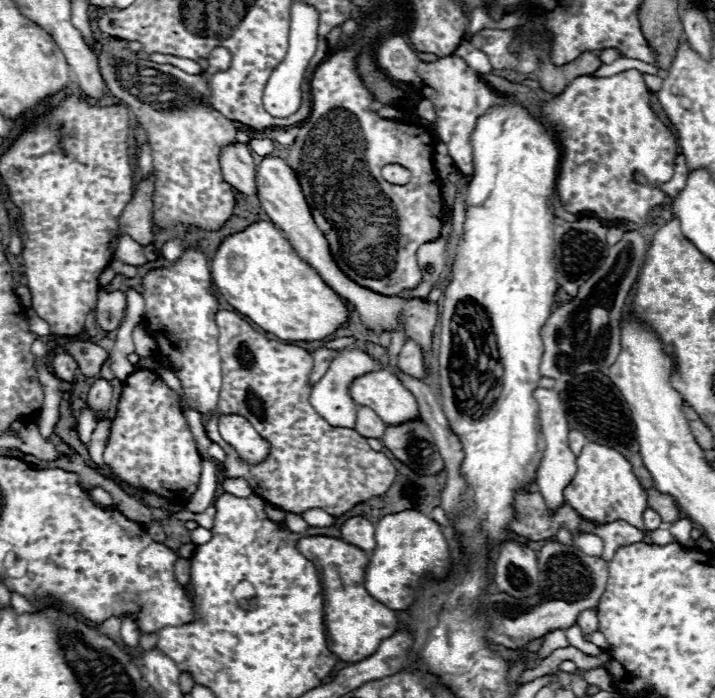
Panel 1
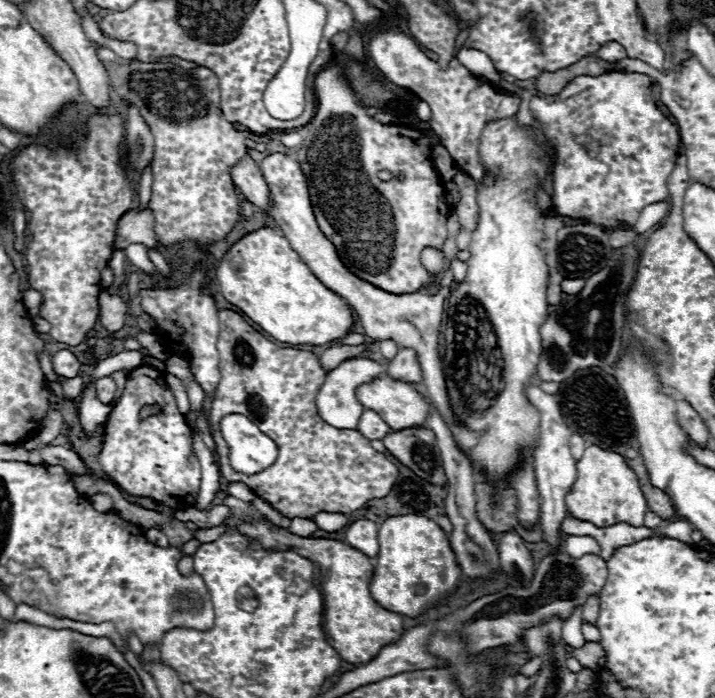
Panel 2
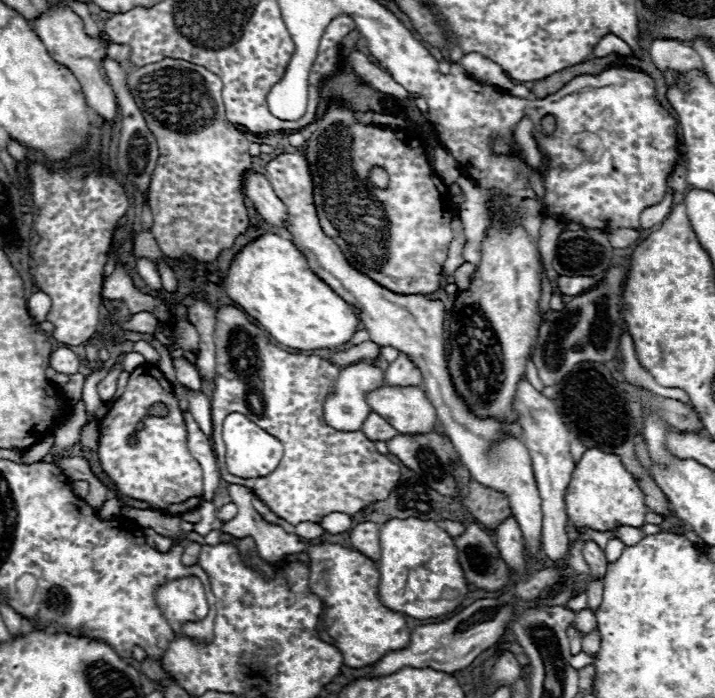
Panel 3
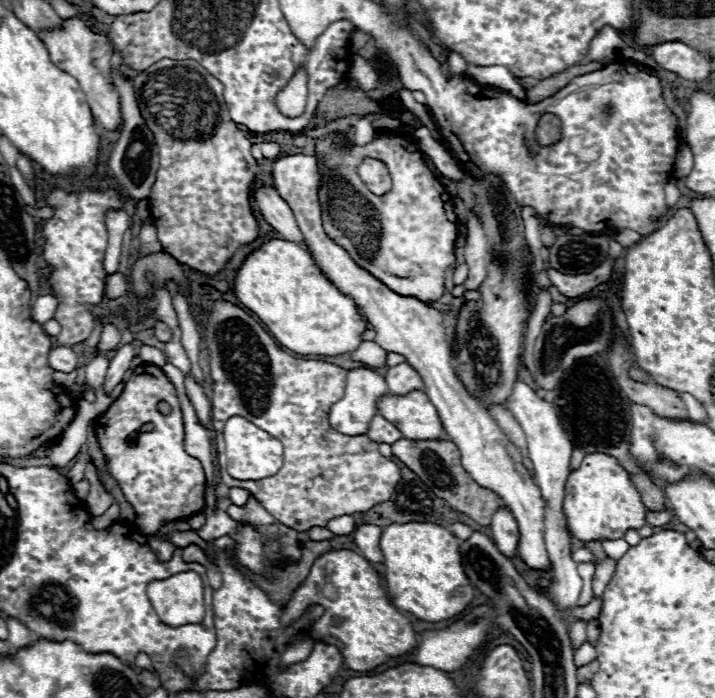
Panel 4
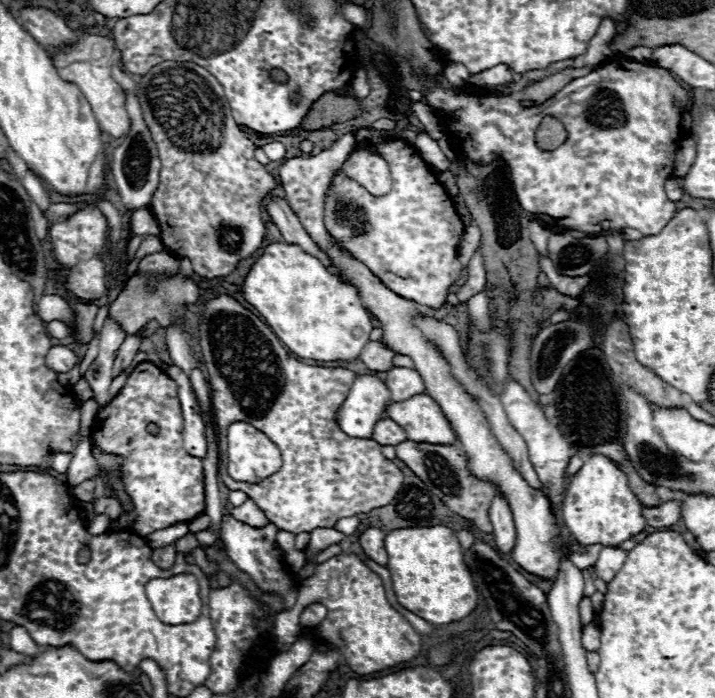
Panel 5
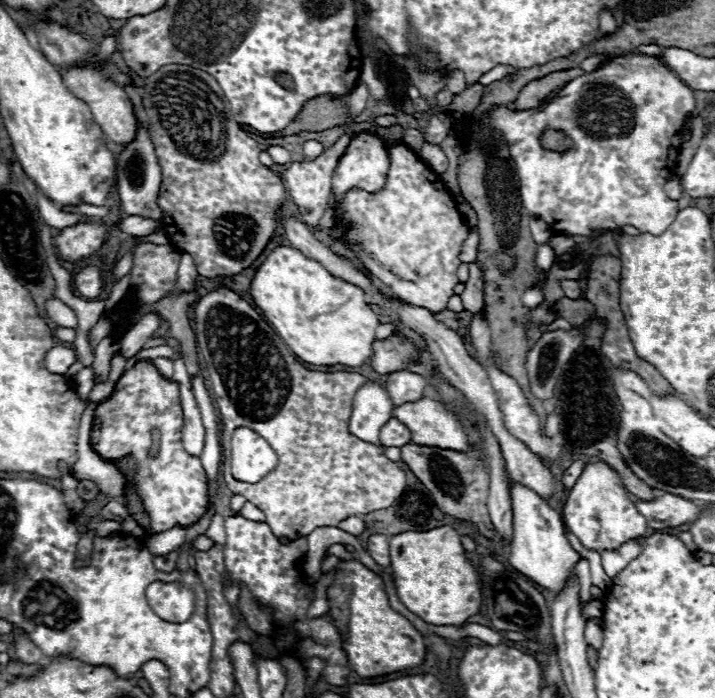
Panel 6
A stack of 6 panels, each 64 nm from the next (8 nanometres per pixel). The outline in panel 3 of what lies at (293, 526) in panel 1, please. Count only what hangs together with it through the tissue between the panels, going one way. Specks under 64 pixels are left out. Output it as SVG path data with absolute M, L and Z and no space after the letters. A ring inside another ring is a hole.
M300 522L300 524L294 526L294 530L296 530L298 536L302 536L302 538L306 538L306 540L314 540L314 538L318 538L320 534L324 534L322 526L320 526L320 524L314 524L314 522Z

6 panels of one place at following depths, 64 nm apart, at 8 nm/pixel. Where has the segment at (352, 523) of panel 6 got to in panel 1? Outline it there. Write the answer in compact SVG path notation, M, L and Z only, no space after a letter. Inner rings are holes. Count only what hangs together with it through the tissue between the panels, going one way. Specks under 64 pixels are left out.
M310 508L310 510L302 512L300 516L302 516L302 520L304 520L306 524L310 524L310 526L318 526L318 528L322 528L322 526L330 526L330 524L334 522L334 516L328 514L328 512L324 512L322 508Z

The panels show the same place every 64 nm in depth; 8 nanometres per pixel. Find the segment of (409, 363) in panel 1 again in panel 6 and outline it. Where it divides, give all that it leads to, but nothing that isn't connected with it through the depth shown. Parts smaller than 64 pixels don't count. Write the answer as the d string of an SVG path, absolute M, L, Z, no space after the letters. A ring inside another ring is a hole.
M400 370L400 372L390 372L386 380L386 390L390 394L390 400L398 406L404 402L414 402L424 396L426 380L420 374Z

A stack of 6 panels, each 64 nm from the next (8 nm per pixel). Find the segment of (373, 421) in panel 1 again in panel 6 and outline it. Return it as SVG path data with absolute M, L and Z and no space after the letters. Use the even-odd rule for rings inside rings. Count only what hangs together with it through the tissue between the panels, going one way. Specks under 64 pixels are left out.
M390 418L380 428L378 438L380 438L382 446L396 446L396 448L400 448L400 446L410 442L410 430L404 424L400 424L396 418Z

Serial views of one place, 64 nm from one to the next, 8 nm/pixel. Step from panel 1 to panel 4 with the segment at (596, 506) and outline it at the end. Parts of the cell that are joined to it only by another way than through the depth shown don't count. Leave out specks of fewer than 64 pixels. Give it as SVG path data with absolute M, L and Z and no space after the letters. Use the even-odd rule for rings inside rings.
M602 452L586 454L580 468L570 474L564 498L564 516L568 530L578 540L588 542L622 538L627 530L638 530L646 524L646 512L648 508L642 504L640 492L634 488L630 474L618 464L616 458Z

